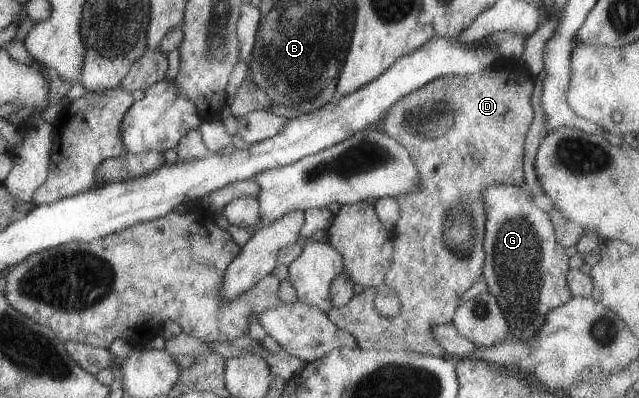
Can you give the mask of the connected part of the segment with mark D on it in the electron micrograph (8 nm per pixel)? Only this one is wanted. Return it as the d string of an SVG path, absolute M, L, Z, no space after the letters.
M499 58L492 63L492 65L486 67L482 71L475 74L464 75L451 75L440 76L433 79L431 82L425 83L422 87L415 89L413 92L408 93L403 98L400 98L396 103L393 103L389 107L388 117L382 119L382 131L387 135L395 139L400 145L406 148L406 151L410 154L412 161L417 169L419 175L419 183L415 186L415 189L407 194L401 194L397 198L394 198L400 208L400 219L392 229L392 243L393 243L393 258L391 261L390 269L387 274L384 275L383 284L396 292L401 303L401 310L397 316L384 317L380 315L373 304L377 288L374 286L365 287L362 293L353 295L352 299L348 301L346 305L341 308L332 308L327 314L340 329L348 331L352 334L357 341L357 346L363 350L392 350L392 351L404 351L410 350L421 354L428 354L431 356L446 356L444 348L433 338L432 328L438 324L450 324L453 321L454 314L458 309L458 306L463 301L466 291L470 289L477 279L483 275L483 265L485 260L485 253L483 250L483 235L485 232L485 209L481 197L483 191L488 186L496 184L508 184L520 186L523 185L523 155L524 155L524 139L528 135L530 125L532 125L532 119L534 117L534 107L530 98L532 92L536 86L537 79L534 78L527 70L524 69L520 58L511 58L510 60Z

